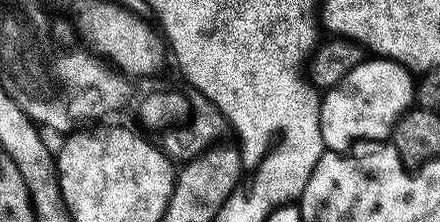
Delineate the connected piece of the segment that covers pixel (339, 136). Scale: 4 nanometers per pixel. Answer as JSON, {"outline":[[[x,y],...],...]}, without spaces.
{"outline":[[[391,58],[369,59],[358,63],[345,78],[343,75],[320,99],[320,131],[329,151],[351,151],[355,142],[383,143],[391,135],[397,119],[413,105],[414,78],[408,67]]]}

